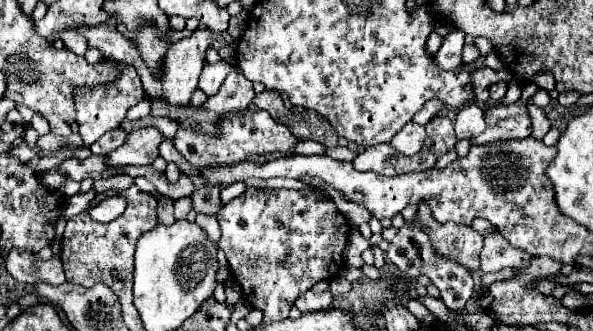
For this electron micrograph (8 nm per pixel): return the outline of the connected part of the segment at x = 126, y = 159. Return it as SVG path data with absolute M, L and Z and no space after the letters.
M140 128L134 132L130 142L124 142L120 148L112 150L106 156L106 166L122 168L122 166L146 166L152 164L158 156L158 144L164 136L156 128Z

